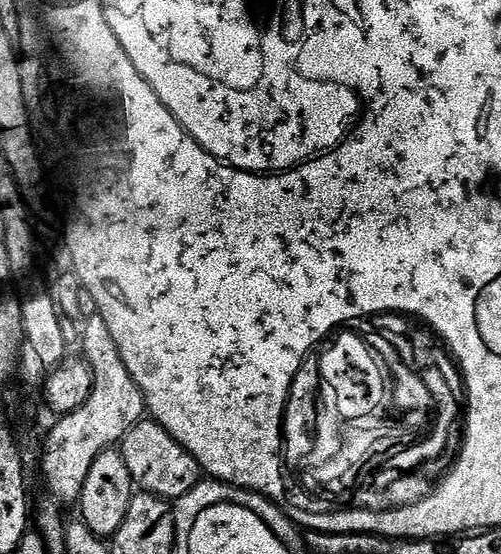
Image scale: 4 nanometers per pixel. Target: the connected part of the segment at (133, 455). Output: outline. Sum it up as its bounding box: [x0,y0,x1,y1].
[119,418,203,501]

